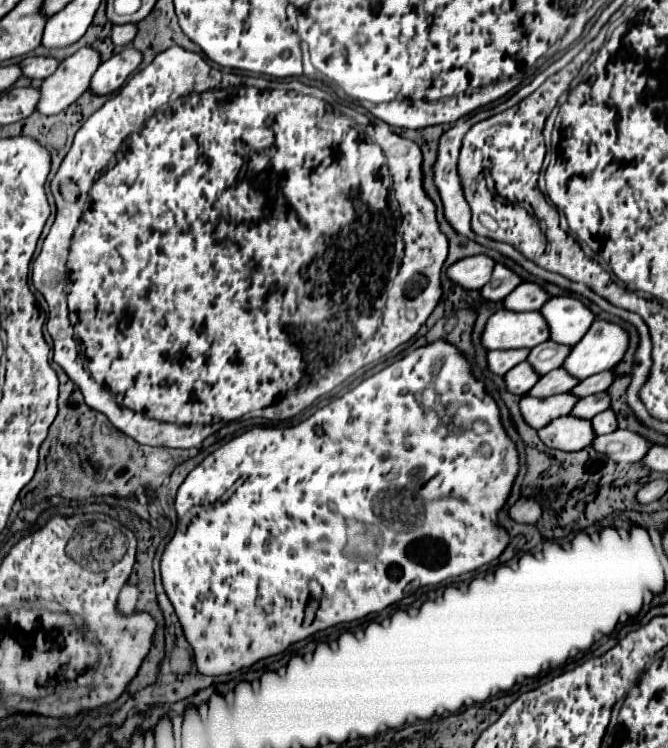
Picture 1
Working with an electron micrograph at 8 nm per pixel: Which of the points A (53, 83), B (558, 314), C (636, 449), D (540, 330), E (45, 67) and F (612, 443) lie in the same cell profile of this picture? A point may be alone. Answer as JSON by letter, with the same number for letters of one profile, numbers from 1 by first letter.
{"A":1,"B":2,"C":3,"D":4,"E":5,"F":3}

